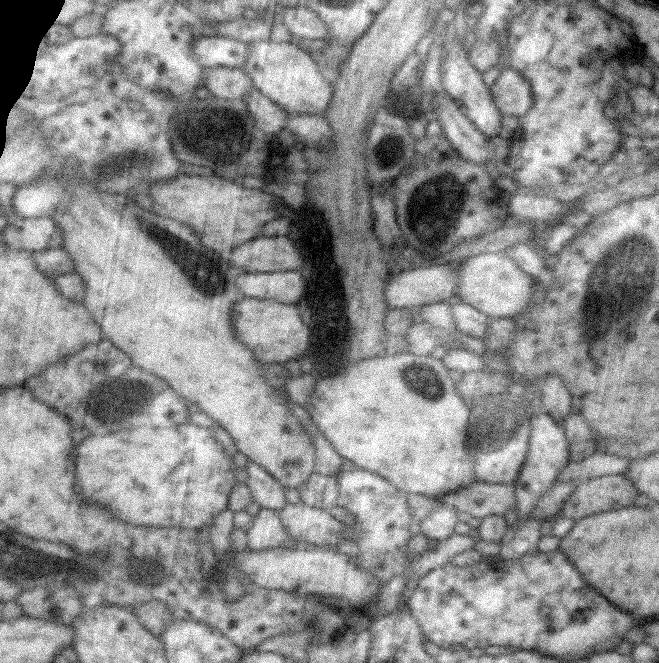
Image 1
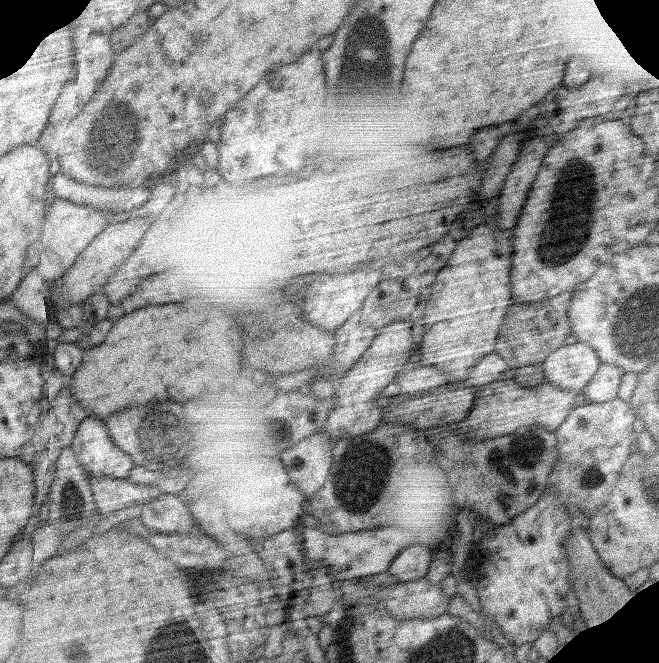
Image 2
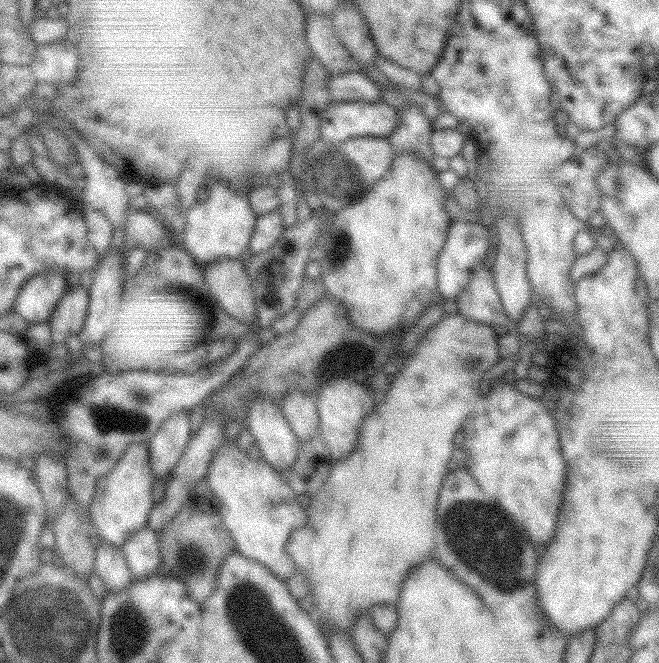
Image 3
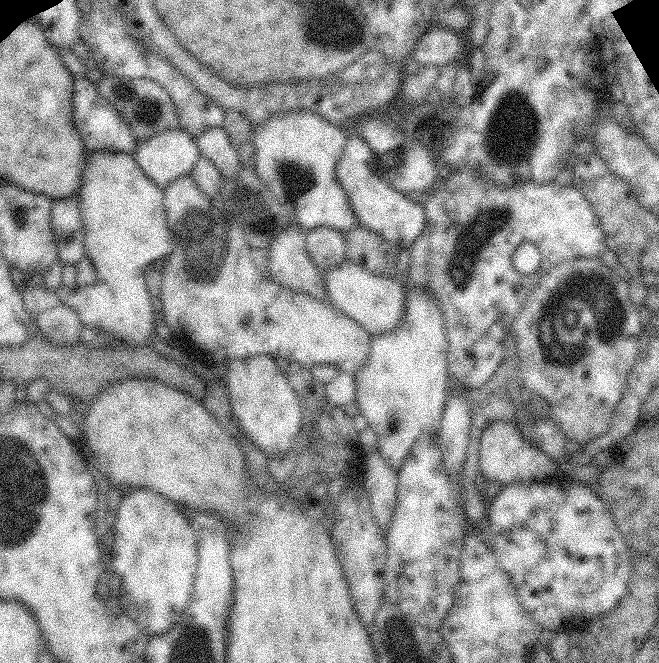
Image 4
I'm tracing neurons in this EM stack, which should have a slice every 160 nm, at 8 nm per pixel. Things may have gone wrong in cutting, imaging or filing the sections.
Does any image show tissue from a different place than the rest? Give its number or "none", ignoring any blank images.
none

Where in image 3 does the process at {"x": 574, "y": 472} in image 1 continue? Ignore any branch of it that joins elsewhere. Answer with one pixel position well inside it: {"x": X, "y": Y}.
{"x": 321, "y": 38}

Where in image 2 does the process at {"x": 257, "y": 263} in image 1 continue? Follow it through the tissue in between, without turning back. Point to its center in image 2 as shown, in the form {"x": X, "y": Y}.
{"x": 357, "y": 412}

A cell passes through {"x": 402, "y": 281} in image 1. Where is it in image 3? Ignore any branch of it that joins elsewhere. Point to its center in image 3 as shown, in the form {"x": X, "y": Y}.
{"x": 226, "y": 280}

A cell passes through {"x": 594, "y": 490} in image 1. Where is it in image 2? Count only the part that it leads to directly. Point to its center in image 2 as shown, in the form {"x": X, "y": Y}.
{"x": 18, "y": 564}

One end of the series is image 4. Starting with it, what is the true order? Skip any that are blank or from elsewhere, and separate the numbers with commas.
4, 2, 3, 1

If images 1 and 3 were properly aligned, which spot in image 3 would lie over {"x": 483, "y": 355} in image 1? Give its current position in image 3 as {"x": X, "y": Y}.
{"x": 283, "y": 224}

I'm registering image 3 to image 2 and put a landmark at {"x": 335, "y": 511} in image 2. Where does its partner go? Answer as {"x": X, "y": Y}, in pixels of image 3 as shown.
{"x": 170, "y": 264}

